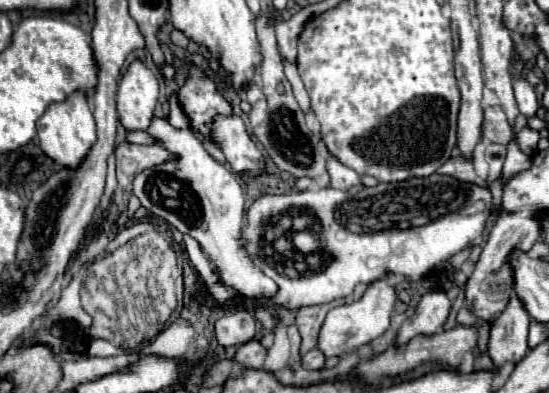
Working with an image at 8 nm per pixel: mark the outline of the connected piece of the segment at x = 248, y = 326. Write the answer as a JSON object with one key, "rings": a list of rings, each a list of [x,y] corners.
{"rings":[[[241,306],[215,322],[215,336],[221,346],[241,346],[255,338],[255,320]]]}

